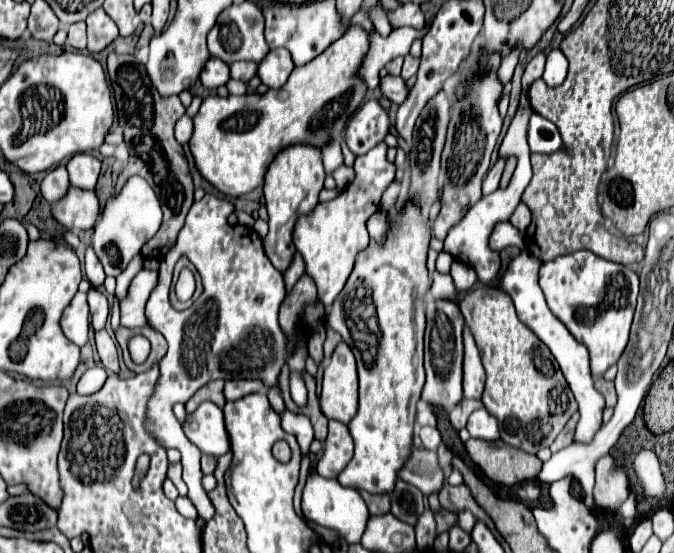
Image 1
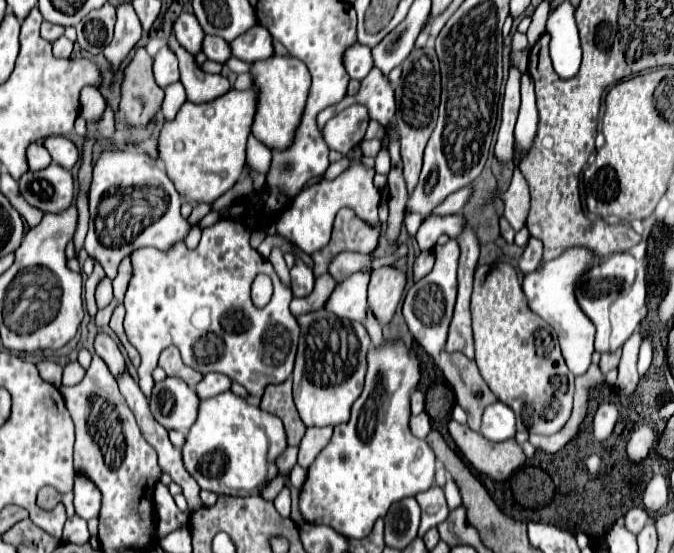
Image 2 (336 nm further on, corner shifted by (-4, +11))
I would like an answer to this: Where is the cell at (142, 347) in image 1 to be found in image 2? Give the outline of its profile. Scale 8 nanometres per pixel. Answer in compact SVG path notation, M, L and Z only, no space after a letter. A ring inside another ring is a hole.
M220 219L218 223L202 231L200 245L194 251L186 249L184 243L178 243L168 253L162 253L152 247L132 251L130 255L132 277L124 297L124 307L126 307L124 329L128 341L138 349L142 359L138 367L138 379L140 379L140 389L146 397L152 391L150 389L152 371L158 363L160 353L168 345L176 345L180 349L182 359L188 367L200 371L202 375L206 375L206 371L222 373L232 381L238 381L256 401L262 397L266 385L270 383L278 385L280 381L286 381L292 375L294 355L300 335L298 323L288 309L292 301L292 291L288 285L280 281L272 263L260 257L260 253L254 251L248 241L250 241L248 227L244 227L234 219ZM258 273L266 273L274 283L274 301L270 301L262 309L254 307L254 303L250 301L250 285Z

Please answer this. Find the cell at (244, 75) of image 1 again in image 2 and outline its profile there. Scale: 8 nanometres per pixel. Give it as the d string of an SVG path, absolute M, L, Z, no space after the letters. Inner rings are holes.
M206 35L204 37L204 43L202 43L202 53L212 59L212 61L218 61L218 63L224 63L228 57L230 57L230 45L220 39L220 37L212 37L212 35Z

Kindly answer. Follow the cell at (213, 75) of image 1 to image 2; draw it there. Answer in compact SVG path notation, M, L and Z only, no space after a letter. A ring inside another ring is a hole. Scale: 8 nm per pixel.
M180 13L178 19L172 25L172 33L176 35L176 39L180 41L180 45L188 51L188 53L198 53L202 49L202 39L204 39L204 31L200 29L200 23L196 21L196 17L192 13Z

